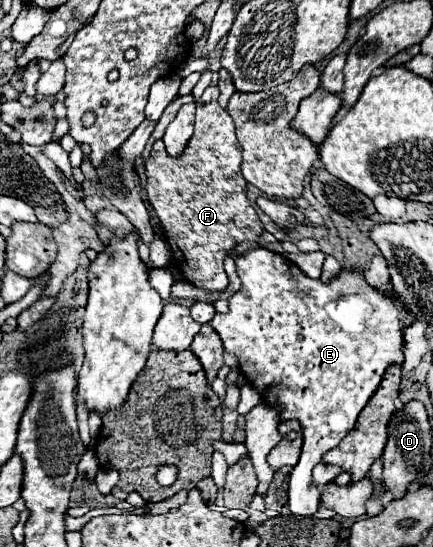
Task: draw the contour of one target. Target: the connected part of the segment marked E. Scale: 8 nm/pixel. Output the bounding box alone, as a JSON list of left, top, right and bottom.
[210,247,414,517]

